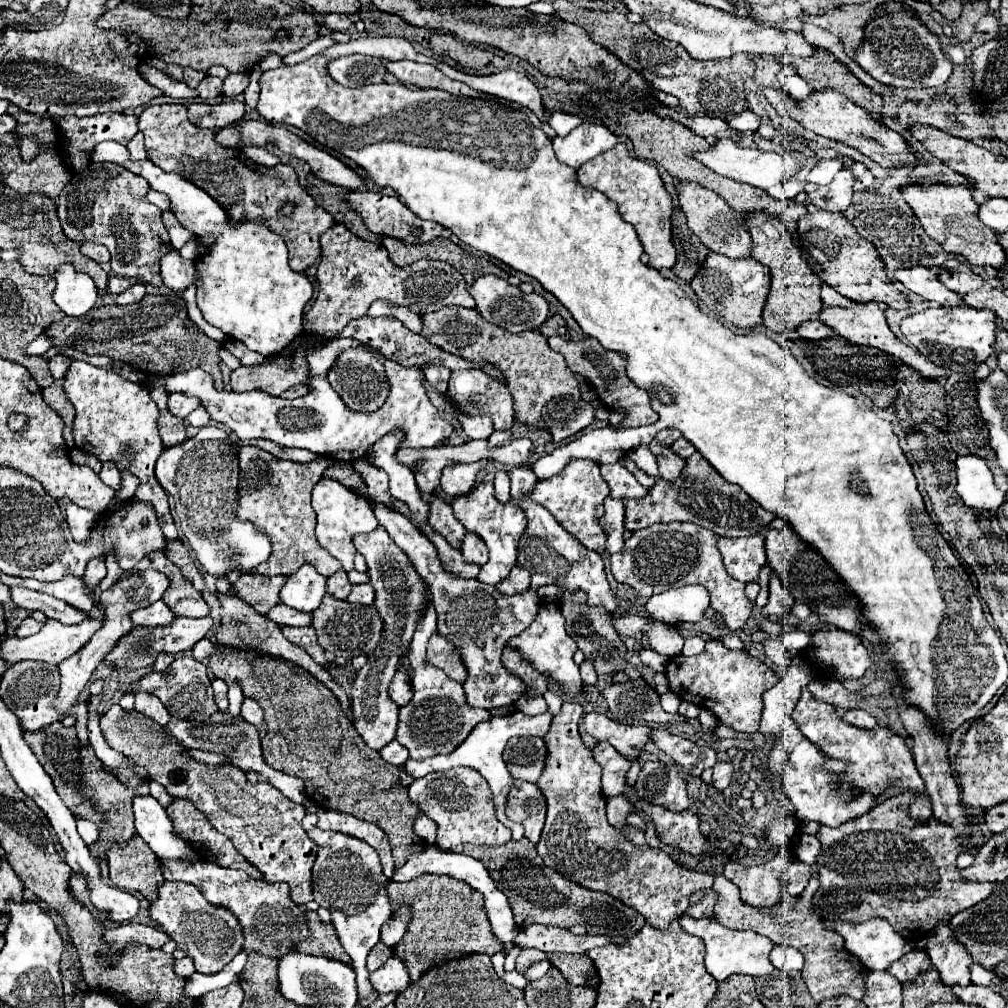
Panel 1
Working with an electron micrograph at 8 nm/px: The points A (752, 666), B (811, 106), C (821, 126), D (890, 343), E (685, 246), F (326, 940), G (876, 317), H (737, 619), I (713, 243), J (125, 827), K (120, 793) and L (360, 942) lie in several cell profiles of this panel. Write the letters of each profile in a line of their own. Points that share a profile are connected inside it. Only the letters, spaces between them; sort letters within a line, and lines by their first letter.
A
B C
D G
E
F
H
I
J K
L

